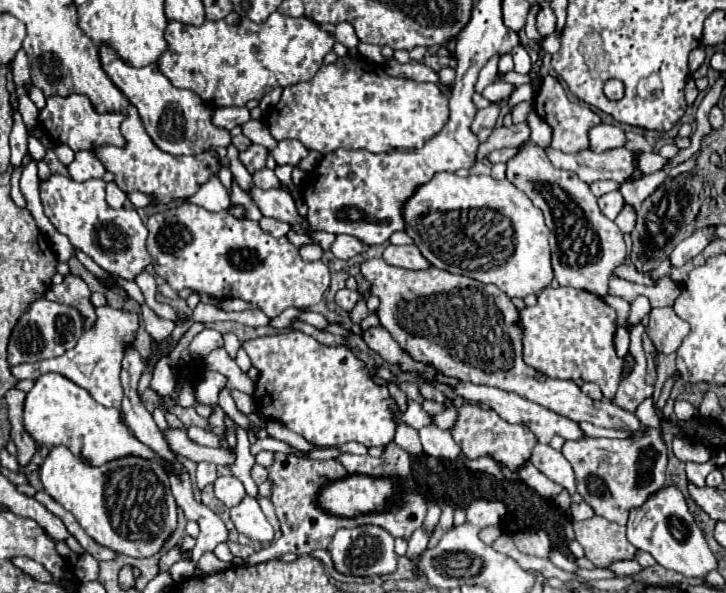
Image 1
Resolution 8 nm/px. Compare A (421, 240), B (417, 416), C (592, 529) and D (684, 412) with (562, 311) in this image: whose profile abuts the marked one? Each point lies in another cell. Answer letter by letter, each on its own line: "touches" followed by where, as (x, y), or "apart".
A: touches (543, 288)
B: apart
C: apart
D: apart

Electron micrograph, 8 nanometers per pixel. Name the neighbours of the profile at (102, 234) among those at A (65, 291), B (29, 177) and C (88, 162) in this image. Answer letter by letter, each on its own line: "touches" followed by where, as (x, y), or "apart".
A: apart
B: touches (39, 197)
C: touches (84, 180)

